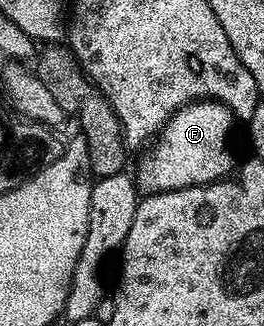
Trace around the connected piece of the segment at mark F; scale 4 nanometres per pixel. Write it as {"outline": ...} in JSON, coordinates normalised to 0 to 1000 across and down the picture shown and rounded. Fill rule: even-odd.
{"outline":[[[720,313],[693,334],[667,337],[610,408],[530,475],[534,500],[519,509],[519,534],[511,531],[523,574],[538,586],[602,595],[636,583],[777,571],[788,558],[833,558],[837,549],[871,543],[890,521],[883,460],[867,451],[883,383],[883,347],[837,313]]]}

